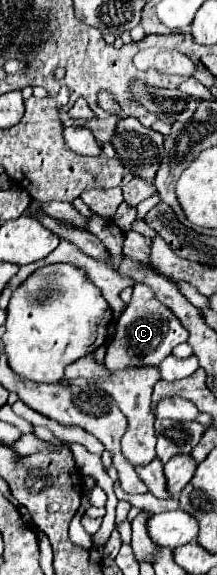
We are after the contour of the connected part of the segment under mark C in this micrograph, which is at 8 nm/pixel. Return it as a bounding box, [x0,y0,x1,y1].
[103,284,189,370]

